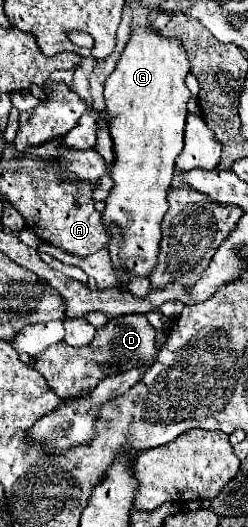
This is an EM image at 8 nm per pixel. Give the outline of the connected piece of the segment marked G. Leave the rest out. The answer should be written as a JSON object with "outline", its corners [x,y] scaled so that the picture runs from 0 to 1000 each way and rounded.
{"outline":[[[544,55],[520,70],[520,82],[464,127],[464,135],[423,154],[423,195],[431,195],[431,237],[456,264],[456,313],[448,340],[456,359],[423,378],[415,397],[415,427],[448,454],[431,457],[431,476],[448,480],[464,510],[496,510],[552,526],[601,526],[641,480],[649,457],[649,419],[681,397],[673,362],[706,328],[706,302],[738,283],[738,249],[754,222],[754,192],[762,173],[738,157],[762,139],[754,104],[738,104],[738,89],[706,74],[673,74],[609,55]]]}

